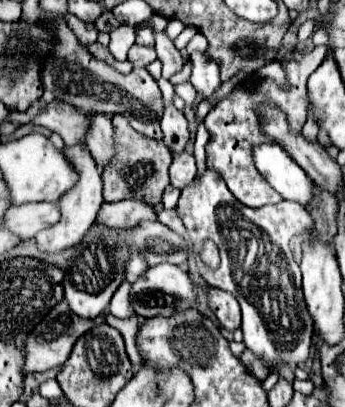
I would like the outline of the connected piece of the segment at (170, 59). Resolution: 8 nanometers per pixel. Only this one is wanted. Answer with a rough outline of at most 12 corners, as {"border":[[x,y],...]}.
{"border":[[156,31],[156,53],[162,61],[162,77],[182,69],[182,55],[172,39]]}

